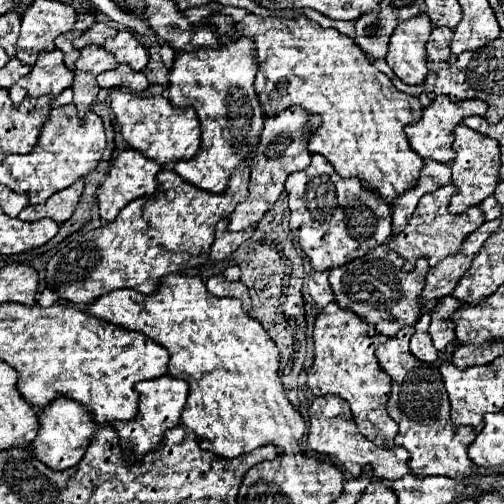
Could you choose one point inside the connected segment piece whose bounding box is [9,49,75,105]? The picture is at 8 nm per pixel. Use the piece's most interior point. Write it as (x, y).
(50, 75)

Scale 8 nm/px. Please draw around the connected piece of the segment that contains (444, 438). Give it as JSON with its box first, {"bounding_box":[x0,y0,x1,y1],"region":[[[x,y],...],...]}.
{"bounding_box":[377,327,477,479],"region":[[[411,327],[401,329],[401,333],[387,343],[377,347],[377,359],[383,371],[393,379],[391,397],[387,403],[387,411],[393,421],[399,425],[399,433],[395,435],[395,445],[405,447],[409,451],[407,465],[413,469],[417,477],[443,475],[451,479],[465,479],[477,473],[475,463],[467,457],[467,447],[475,441],[475,431],[471,427],[453,427],[449,415],[449,399],[443,387],[443,379],[439,369],[415,359],[409,353],[409,337],[413,335]]]}

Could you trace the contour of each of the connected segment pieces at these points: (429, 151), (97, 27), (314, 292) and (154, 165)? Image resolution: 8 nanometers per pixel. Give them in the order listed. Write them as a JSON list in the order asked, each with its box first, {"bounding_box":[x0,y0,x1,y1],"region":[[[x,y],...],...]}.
[{"bounding_box":[407,97,487,163],"region":[[[435,97],[435,101],[423,111],[421,121],[417,121],[415,125],[407,127],[407,139],[411,149],[415,149],[423,159],[431,159],[431,161],[443,161],[443,163],[451,163],[451,159],[455,159],[455,151],[453,151],[453,129],[469,115],[479,115],[483,117],[487,113],[487,103],[483,101],[459,101],[459,103],[451,103],[447,97]]]},{"bounding_box":[73,23,117,49],"region":[[[95,23],[95,25],[91,25],[85,33],[81,33],[81,35],[73,41],[73,45],[75,45],[77,49],[83,49],[83,47],[89,45],[89,43],[103,45],[103,41],[105,41],[107,37],[115,37],[115,35],[117,35],[117,29],[113,29],[113,27],[105,25],[105,23]]]},{"bounding_box":[309,271,335,309],"region":[[[317,271],[311,273],[309,293],[311,293],[311,297],[313,297],[313,301],[315,301],[315,305],[317,305],[319,309],[327,307],[329,301],[335,301],[333,291],[331,291],[331,287],[329,287],[329,271],[327,271],[327,273],[325,273],[325,271],[323,271],[323,273],[317,273]]]},{"bounding_box":[97,149,161,221],"region":[[[125,149],[123,153],[119,153],[119,157],[113,161],[113,167],[109,171],[109,175],[105,177],[103,185],[97,191],[97,203],[99,203],[99,215],[105,221],[113,221],[117,217],[117,213],[131,203],[133,199],[145,197],[145,195],[153,195],[157,189],[157,173],[161,171],[157,161],[151,161],[147,157],[143,157],[139,151],[135,149]]]}]

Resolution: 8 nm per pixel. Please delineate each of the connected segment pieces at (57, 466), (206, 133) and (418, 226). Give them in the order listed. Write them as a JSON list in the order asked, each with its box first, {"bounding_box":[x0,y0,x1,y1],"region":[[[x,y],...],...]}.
[{"bounding_box":[31,399,97,471],"region":[[[55,399],[39,413],[39,433],[31,449],[37,455],[37,459],[47,467],[51,467],[53,471],[65,471],[77,465],[79,459],[83,459],[95,431],[97,431],[97,425],[91,419],[91,413],[87,411],[87,407],[75,403],[73,399]]]},{"bounding_box":[169,39,263,193],"region":[[[229,39],[221,45],[221,49],[197,49],[197,53],[177,53],[175,61],[169,71],[169,99],[173,107],[193,107],[199,125],[201,125],[201,149],[199,153],[189,161],[179,161],[175,165],[175,173],[179,173],[187,183],[193,183],[199,189],[219,193],[227,189],[227,181],[233,173],[233,169],[239,165],[239,161],[251,157],[261,129],[263,129],[263,117],[261,117],[261,105],[253,89],[253,79],[257,73],[255,63],[255,51],[251,49],[249,39]]]},{"bounding_box":[387,185,485,271],"region":[[[447,185],[447,187],[441,187],[441,189],[433,191],[433,193],[423,195],[419,199],[419,205],[417,205],[409,225],[405,227],[405,231],[389,239],[387,245],[405,259],[403,271],[413,271],[419,257],[425,257],[429,261],[429,265],[435,267],[447,255],[459,253],[461,243],[465,241],[465,237],[485,223],[485,215],[483,215],[483,211],[479,207],[471,207],[465,215],[451,215],[449,209],[447,209],[447,203],[451,201],[453,193],[455,193],[455,187]]]}]

